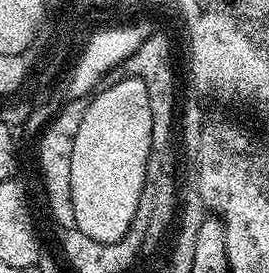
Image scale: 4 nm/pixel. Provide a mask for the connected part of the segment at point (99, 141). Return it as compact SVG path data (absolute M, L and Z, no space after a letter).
M117 78L106 87L110 93L106 97L89 98L84 119L80 119L80 131L76 131L76 143L72 143L72 211L74 212L74 228L79 229L91 239L99 240L100 243L115 244L132 227L133 217L137 213L137 207L141 199L141 191L145 187L146 164L149 152L146 150L146 141L150 141L150 109L146 109L146 89L138 85L138 81L123 81Z

